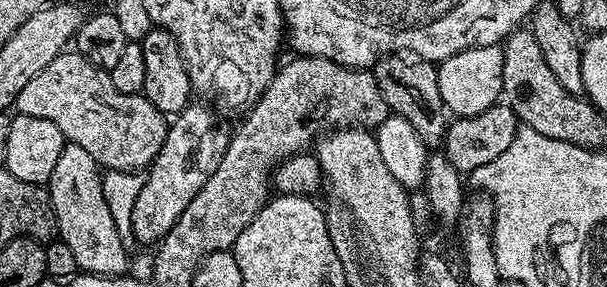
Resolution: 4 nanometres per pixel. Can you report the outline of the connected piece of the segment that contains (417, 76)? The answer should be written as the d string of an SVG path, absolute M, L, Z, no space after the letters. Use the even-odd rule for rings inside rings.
M392 54L384 56L373 68L377 86L381 86L388 109L394 115L413 122L413 130L428 146L442 145L447 135L449 111L443 104L438 86L439 70L432 61L411 54Z

